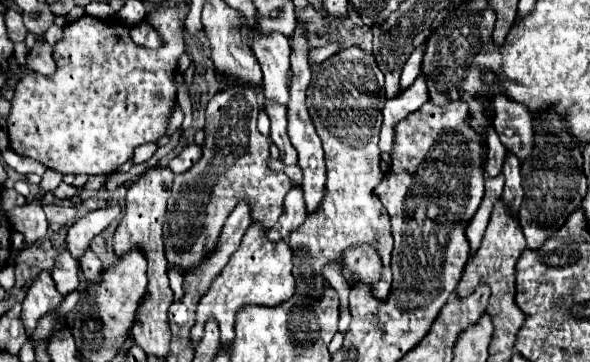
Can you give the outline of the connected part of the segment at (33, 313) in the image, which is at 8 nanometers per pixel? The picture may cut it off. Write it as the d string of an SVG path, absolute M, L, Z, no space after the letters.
M41 272L39 278L27 290L27 298L25 298L23 310L21 310L21 322L25 324L29 338L33 336L37 322L45 314L51 314L61 302L63 302L63 296L57 292L51 274Z

